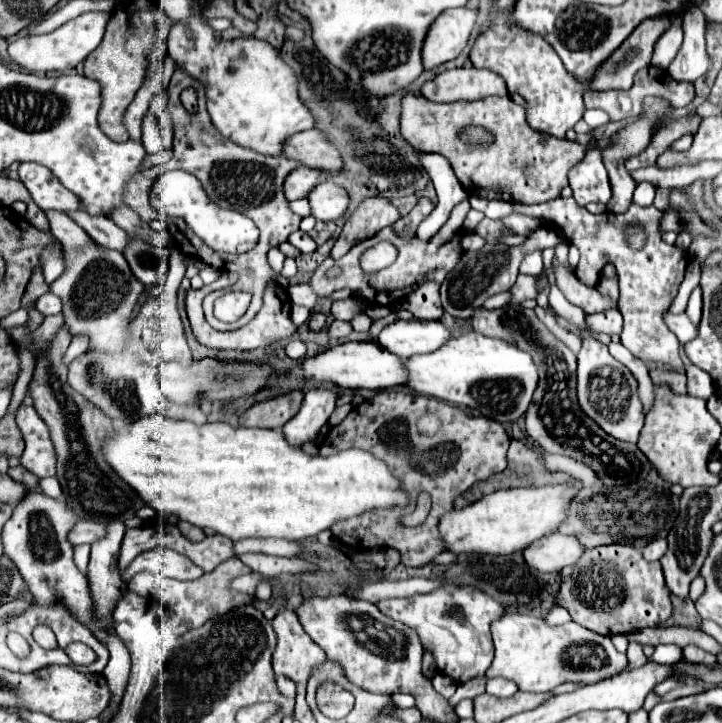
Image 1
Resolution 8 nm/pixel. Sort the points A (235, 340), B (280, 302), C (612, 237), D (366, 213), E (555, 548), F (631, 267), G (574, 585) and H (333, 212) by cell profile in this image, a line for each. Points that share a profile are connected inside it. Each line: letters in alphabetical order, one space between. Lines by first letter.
A B
C F
D
E
G
H

